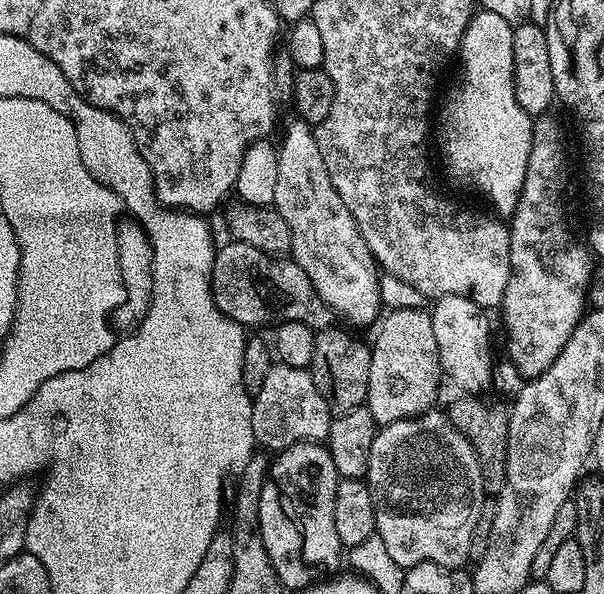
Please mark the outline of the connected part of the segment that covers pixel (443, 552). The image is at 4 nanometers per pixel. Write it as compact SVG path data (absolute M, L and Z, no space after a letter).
M436 412L421 413L419 417L407 417L401 421L395 421L383 426L377 432L374 443L370 447L370 463L368 464L366 480L368 482L368 490L372 493L372 498L376 504L376 533L382 539L382 543L386 543L386 551L390 551L394 563L398 563L406 571L414 568L418 563L426 563L427 561L435 565L441 565L444 569L461 568L465 564L463 561L467 559L468 552L473 552L476 528L480 518L485 516L486 513L486 509L484 509L486 486L480 459L470 443L470 439L466 439L466 435L462 435L462 431L458 431L452 426L447 415L443 412Z

